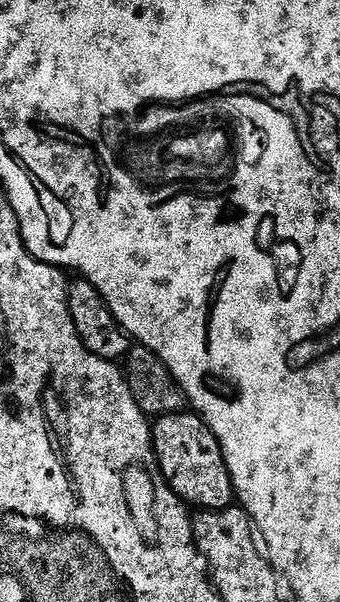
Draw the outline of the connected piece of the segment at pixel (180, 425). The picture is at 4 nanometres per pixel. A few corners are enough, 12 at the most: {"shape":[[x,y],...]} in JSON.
{"shape":[[191,410],[155,417],[164,483],[185,505],[233,507],[218,438]]}

